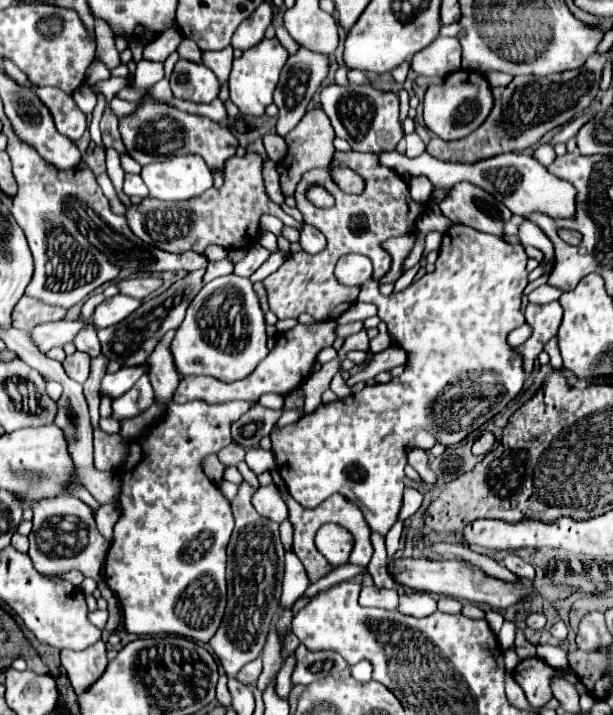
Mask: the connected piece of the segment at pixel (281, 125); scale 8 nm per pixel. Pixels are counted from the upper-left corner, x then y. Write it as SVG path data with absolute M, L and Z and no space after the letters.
M300 47L294 55L288 57L286 65L282 67L276 91L274 91L274 103L280 109L278 125L276 125L276 131L280 137L286 137L286 133L292 131L296 127L296 123L304 117L306 105L310 103L312 95L320 89L322 81L328 77L328 71L330 71L330 59L324 53L314 53L306 47Z

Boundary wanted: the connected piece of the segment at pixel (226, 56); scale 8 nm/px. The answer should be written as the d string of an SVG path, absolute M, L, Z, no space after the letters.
M228 45L226 49L222 49L222 51L210 51L210 53L204 53L204 65L208 67L208 69L212 69L214 71L214 75L218 77L218 81L220 81L220 87L228 81L228 77L230 77L230 69L232 69L232 45Z

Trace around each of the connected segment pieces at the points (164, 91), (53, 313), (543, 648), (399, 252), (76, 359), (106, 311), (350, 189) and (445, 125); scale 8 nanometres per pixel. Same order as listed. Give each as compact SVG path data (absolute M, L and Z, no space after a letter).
M163 78L155 86L151 87L148 92L148 95L157 99L170 100L173 97L169 80Z
M22 297L22 301L14 309L12 321L14 321L16 329L32 329L40 323L60 321L60 319L64 319L64 315L66 315L66 309L62 309L62 307L46 305L32 297Z
M538 645L538 657L546 661L552 669L562 671L562 673L574 673L568 663L568 655L564 649L554 647L554 645Z
M408 233L404 237L396 237L396 239L388 239L382 243L382 247L388 251L388 255L392 257L392 267L390 271L380 279L380 283L394 283L400 275L402 275L402 263L404 259L410 255L412 247L414 247L414 235Z
M76 351L74 355L66 357L62 361L62 365L64 365L64 371L66 371L66 375L70 379L74 379L76 383L84 385L84 381L88 379L88 373L90 373L90 357L86 357L86 353Z
M116 295L106 299L94 313L92 321L98 327L110 327L116 325L120 321L124 321L130 313L134 313L138 307L142 305L142 301L134 299L134 297L126 297L126 295Z
M334 169L334 181L338 181L338 187L346 193L360 193L364 189L362 177L358 177L358 173L350 173L350 169Z
M456 71L454 75L446 77L442 85L430 85L424 97L424 123L426 127L444 141L456 141L470 135L474 129L482 125L488 117L492 105L490 97L490 83L480 73L470 71Z

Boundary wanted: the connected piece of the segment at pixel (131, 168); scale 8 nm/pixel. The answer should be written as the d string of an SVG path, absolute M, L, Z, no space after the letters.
M128 153L120 155L120 167L124 169L124 173L140 173L140 163L136 163Z

